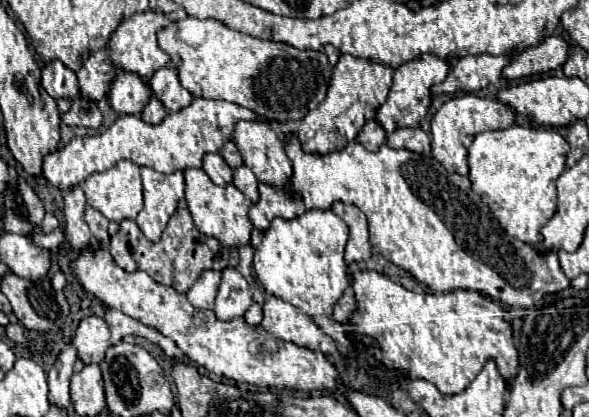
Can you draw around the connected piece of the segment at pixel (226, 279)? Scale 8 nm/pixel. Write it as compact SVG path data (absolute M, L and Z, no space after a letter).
M224 268L214 306L216 316L220 320L240 318L250 306L252 306L252 290L244 280L244 276L236 268Z

